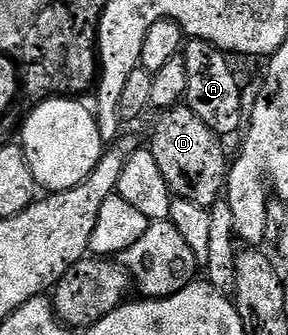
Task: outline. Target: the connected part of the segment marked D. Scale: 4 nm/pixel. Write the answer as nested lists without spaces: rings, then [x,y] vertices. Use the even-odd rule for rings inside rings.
[[[175,106],[165,109],[162,116],[154,124],[154,133],[150,136],[148,147],[152,158],[156,158],[156,166],[160,166],[160,174],[164,174],[164,182],[168,182],[171,193],[179,200],[196,202],[201,208],[211,209],[218,199],[223,195],[226,187],[226,174],[228,171],[228,156],[222,149],[223,141],[190,108]]]

